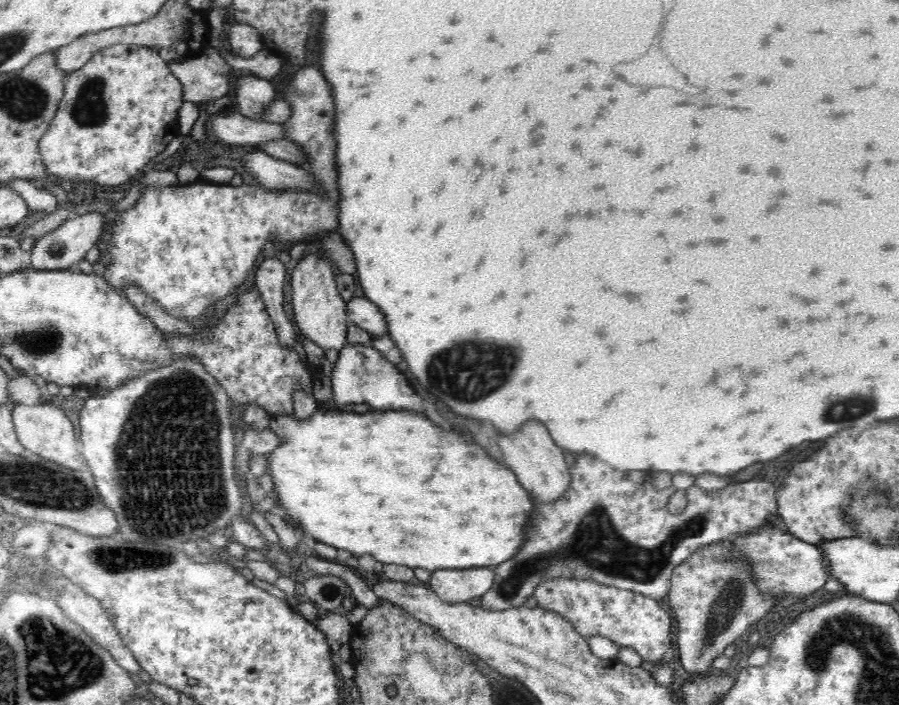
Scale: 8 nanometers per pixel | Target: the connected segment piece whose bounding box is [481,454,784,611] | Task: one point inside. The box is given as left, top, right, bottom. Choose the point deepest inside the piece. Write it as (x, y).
(611, 526)

